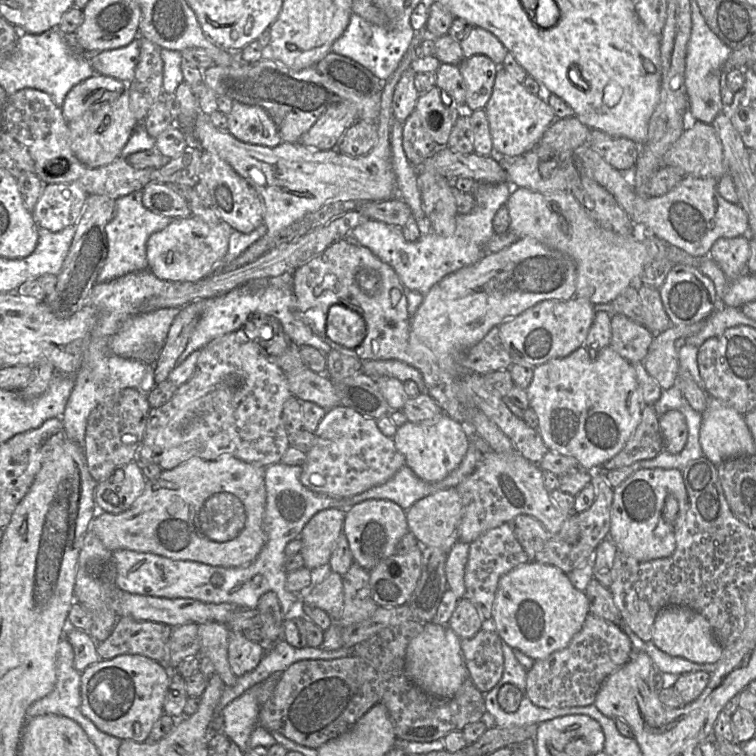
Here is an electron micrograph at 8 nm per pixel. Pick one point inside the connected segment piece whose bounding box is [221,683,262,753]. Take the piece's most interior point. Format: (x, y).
(240, 716)

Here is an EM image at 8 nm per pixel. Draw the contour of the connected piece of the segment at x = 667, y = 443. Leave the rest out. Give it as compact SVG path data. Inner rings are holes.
M669 410L659 417L664 449L671 454L680 453L688 439L685 416L680 410Z

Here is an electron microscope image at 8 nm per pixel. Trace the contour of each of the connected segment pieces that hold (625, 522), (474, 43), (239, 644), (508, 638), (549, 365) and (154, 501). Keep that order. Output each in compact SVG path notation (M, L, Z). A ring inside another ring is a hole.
M640 468L618 487L613 489L609 538L616 544L617 550L641 562L669 557L676 549L675 531L678 531L685 524L686 515L690 509L691 504L684 484L682 471L678 469ZM668 495L673 495L677 499L678 513L671 531L667 535L659 537L655 534L655 529L660 519L663 518L665 498Z
M473 27L459 44L465 59L474 55L484 55L498 66L501 66L507 54L502 43L492 33L480 27Z
M231 632L228 642L228 662L236 677L251 672L265 654L263 643L252 642L242 632Z
M529 561L500 578L492 606L493 630L511 648L536 661L566 647L588 614L585 592L576 589L566 573L553 565Z
M584 345L577 348L571 354L565 357L552 358L542 364L534 366L533 378L526 389L528 394L529 406L535 411L538 417L538 431L550 451L560 453L564 456L574 457L582 469L586 471L597 471L603 464L616 456L629 440L636 427L640 423L644 404L641 396L641 388L638 383L635 369L631 362L622 357L611 346L605 346L595 351L590 351Z
M222 456L215 460L193 457L173 469L162 470L154 478L146 480L143 492L127 510L121 513L98 511L92 520L90 530L112 552L129 549L212 566L245 566L256 559L266 541L264 476L265 467L234 456Z

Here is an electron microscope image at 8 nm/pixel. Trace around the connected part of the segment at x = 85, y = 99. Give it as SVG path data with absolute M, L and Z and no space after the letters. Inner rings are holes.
M97 73L68 92L62 105L62 113L69 128L73 153L91 168L110 164L120 157L123 147L138 124L130 110L128 84Z

